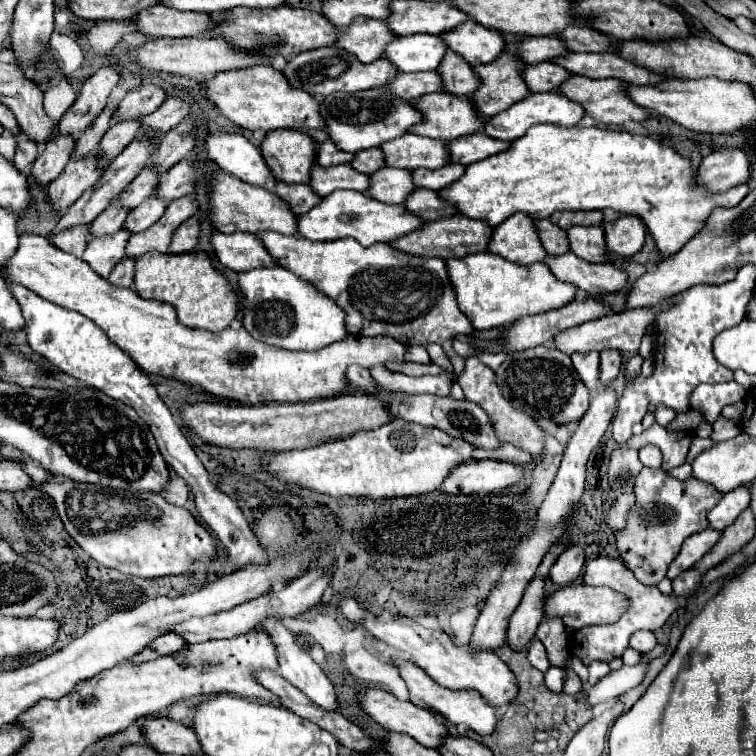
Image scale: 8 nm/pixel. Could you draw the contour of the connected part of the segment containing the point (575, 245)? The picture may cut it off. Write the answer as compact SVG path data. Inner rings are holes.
M573 226L567 230L571 252L587 262L611 262L605 258L605 232L601 226Z

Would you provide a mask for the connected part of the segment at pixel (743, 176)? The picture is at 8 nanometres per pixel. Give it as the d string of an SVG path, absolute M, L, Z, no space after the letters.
M717 148L709 152L699 170L697 180L711 192L723 192L751 178L751 162L741 148Z

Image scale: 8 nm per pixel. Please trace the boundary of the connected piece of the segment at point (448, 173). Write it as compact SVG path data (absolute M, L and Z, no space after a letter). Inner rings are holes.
M447 164L447 166L437 168L437 170L417 168L417 170L413 170L413 182L419 188L429 188L429 190L439 192L439 190L447 188L449 184L457 182L463 174L465 174L465 168L457 166L457 164Z

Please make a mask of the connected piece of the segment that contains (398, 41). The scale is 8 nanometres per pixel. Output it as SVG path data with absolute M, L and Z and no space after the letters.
M413 34L405 38L395 38L387 50L385 58L393 62L399 72L423 72L437 70L445 58L447 46L441 36L431 34Z

